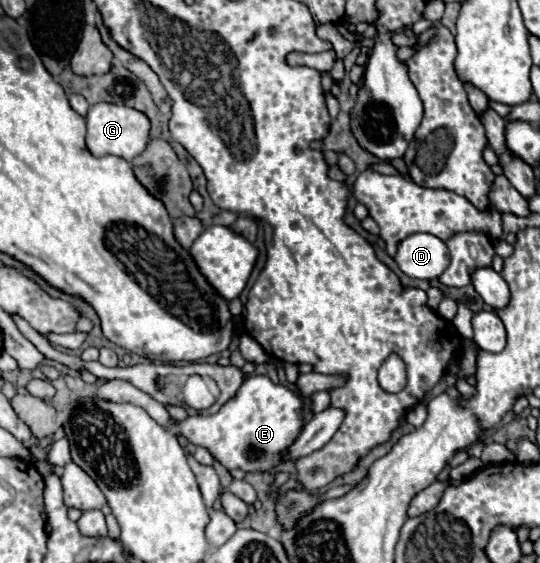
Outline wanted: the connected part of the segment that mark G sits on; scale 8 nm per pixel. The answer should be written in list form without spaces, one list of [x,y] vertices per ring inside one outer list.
[[[96,103],[90,107],[86,115],[88,123],[88,135],[86,135],[86,147],[92,155],[118,155],[126,161],[132,161],[150,141],[150,119],[132,107],[126,105],[114,105],[114,103]]]

